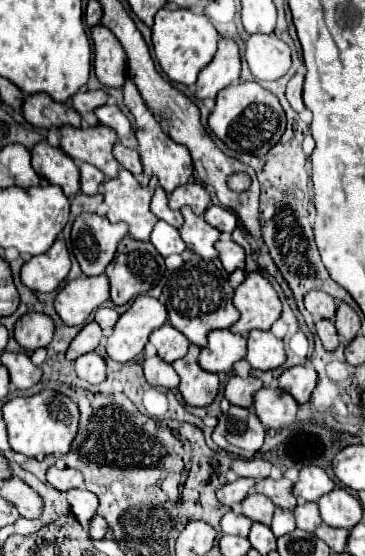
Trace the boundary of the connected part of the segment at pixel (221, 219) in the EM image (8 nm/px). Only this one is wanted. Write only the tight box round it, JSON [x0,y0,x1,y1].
[204,205,238,235]

